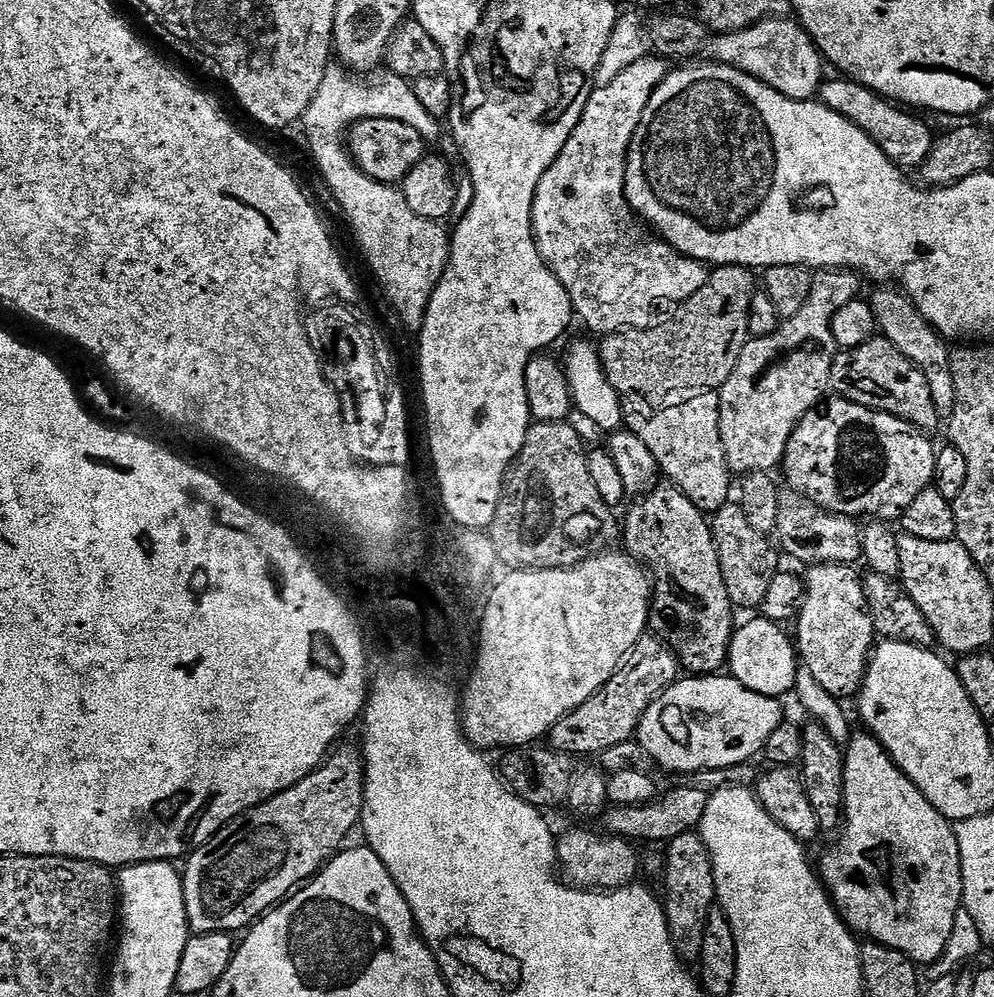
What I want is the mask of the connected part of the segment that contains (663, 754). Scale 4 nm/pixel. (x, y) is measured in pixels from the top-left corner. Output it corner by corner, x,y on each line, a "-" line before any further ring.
729,674
715,675
689,675
687,678
677,679
675,683
669,685
657,698
649,705
647,712
641,717
638,729
638,743
648,756
656,764
661,764
668,772
689,772
695,774
697,772
706,772
710,768
729,768
735,764
747,764
753,758
759,757
763,753
766,746
766,738
770,738
770,734
774,734
774,730
778,730
778,726
782,722
781,701
775,696
763,696
760,693
754,693
746,688

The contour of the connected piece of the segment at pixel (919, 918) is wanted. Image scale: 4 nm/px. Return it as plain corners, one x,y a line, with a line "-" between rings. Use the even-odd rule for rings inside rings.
866,732
862,734
855,733
849,742
845,745
843,758
843,800
844,815
842,827
839,833
839,840
833,851
826,851
819,864
817,863
818,875
821,883
828,889
833,904
838,907
840,917
844,919
845,924
852,929
853,933
861,934
865,932
868,938
871,938
877,944
885,944
887,948
893,948
899,952
904,952
910,957
912,963
917,966
929,966
943,954
946,950
950,934
954,929
955,914
962,908
963,902
963,878
962,866
960,865
960,854
962,845
956,837
956,829
953,821
938,811
932,803
924,797
914,786
913,782
895,763
892,757
881,747
880,741

